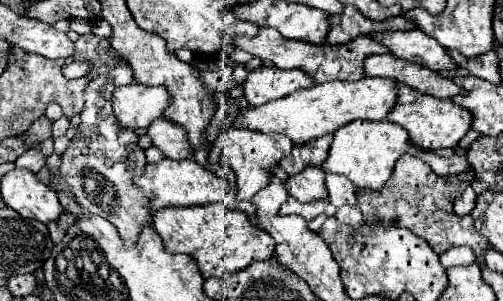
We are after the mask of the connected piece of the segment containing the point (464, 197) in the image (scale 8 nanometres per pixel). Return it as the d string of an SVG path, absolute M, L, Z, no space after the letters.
M467 186L453 202L453 210L457 216L467 216L473 208L475 208L475 200L477 200L477 194L471 186Z

